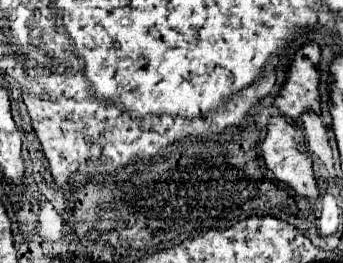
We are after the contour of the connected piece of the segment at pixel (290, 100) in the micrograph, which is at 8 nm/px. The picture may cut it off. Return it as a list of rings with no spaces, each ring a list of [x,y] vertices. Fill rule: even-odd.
[[[306,42],[298,48],[288,66],[286,82],[274,98],[274,106],[292,120],[298,120],[306,110],[320,114],[316,56],[320,56],[316,42]]]

